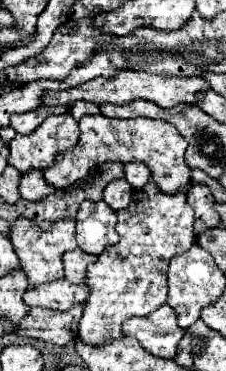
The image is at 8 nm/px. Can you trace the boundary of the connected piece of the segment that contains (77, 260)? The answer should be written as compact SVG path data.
M73 249L73 251L67 251L63 255L63 273L65 273L65 279L71 281L71 283L85 283L85 277L87 277L87 265L93 263L97 257L95 255L89 255L81 249Z

